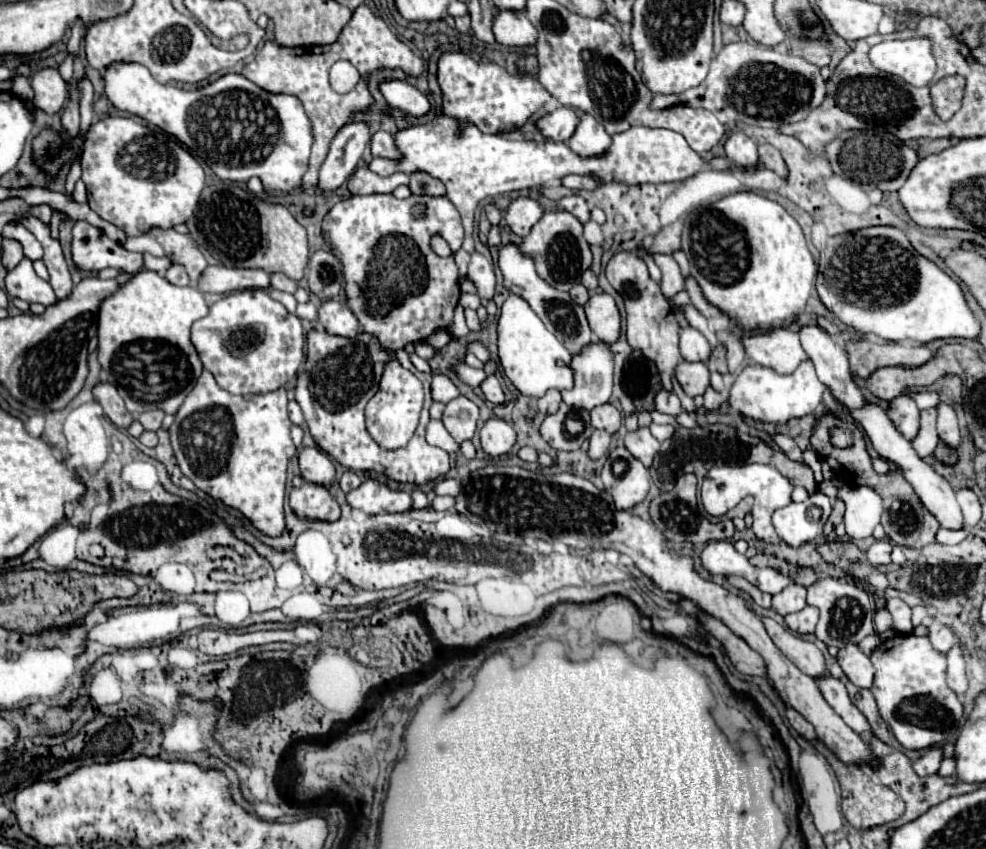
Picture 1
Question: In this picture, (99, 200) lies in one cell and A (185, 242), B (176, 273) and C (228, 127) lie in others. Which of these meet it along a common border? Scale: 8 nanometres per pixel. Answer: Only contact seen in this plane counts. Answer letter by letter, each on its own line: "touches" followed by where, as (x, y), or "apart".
A: touches (149, 229)
B: apart
C: touches (147, 123)

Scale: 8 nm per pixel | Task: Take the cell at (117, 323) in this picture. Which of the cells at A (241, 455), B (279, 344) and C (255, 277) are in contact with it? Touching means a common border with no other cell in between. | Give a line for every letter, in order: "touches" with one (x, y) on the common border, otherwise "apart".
A: touches (190, 391)
B: touches (192, 341)
C: touches (200, 290)

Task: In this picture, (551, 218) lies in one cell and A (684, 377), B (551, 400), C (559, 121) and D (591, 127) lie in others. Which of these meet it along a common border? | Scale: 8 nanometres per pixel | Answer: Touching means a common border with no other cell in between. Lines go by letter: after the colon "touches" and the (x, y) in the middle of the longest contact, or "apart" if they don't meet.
A: apart
B: apart
C: apart
D: apart

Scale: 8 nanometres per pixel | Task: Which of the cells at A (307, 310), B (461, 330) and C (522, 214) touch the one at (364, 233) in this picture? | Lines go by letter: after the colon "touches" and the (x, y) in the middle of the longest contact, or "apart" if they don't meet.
A: apart
B: touches (453, 316)
C: apart

